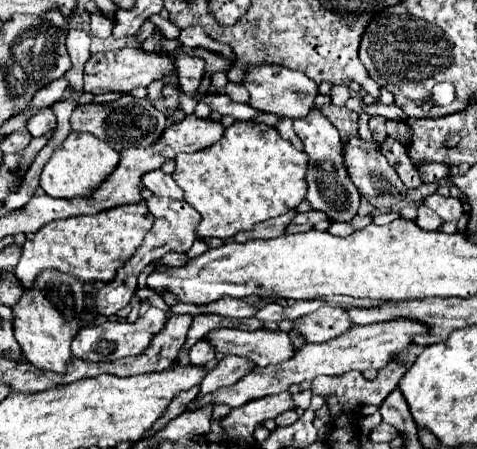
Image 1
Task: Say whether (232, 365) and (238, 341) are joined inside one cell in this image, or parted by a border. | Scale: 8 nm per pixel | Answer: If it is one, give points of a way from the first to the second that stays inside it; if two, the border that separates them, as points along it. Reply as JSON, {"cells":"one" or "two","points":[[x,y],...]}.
{"cells":"two","points":[[226,355],[242,356],[243,358],[248,358],[251,362],[254,362],[256,365]]}

